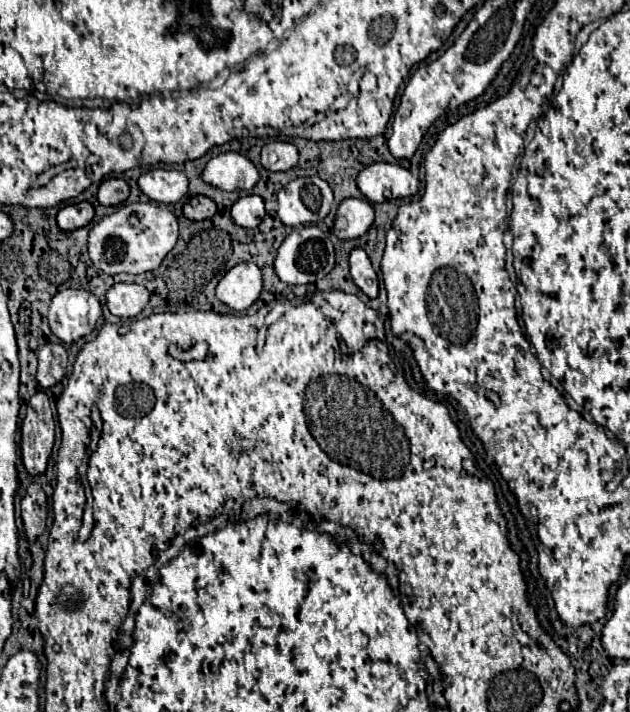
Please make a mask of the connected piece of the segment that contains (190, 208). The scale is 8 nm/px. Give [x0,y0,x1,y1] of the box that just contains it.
[183,195,217,221]

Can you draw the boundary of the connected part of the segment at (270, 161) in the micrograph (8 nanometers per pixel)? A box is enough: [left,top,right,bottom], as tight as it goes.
[261,141,299,171]

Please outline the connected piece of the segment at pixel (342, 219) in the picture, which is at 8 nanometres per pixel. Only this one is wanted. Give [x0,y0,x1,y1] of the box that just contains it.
[333,199,373,239]

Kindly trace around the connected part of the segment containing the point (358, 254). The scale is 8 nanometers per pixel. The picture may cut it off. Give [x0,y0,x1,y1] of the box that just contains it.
[349,247,379,299]

